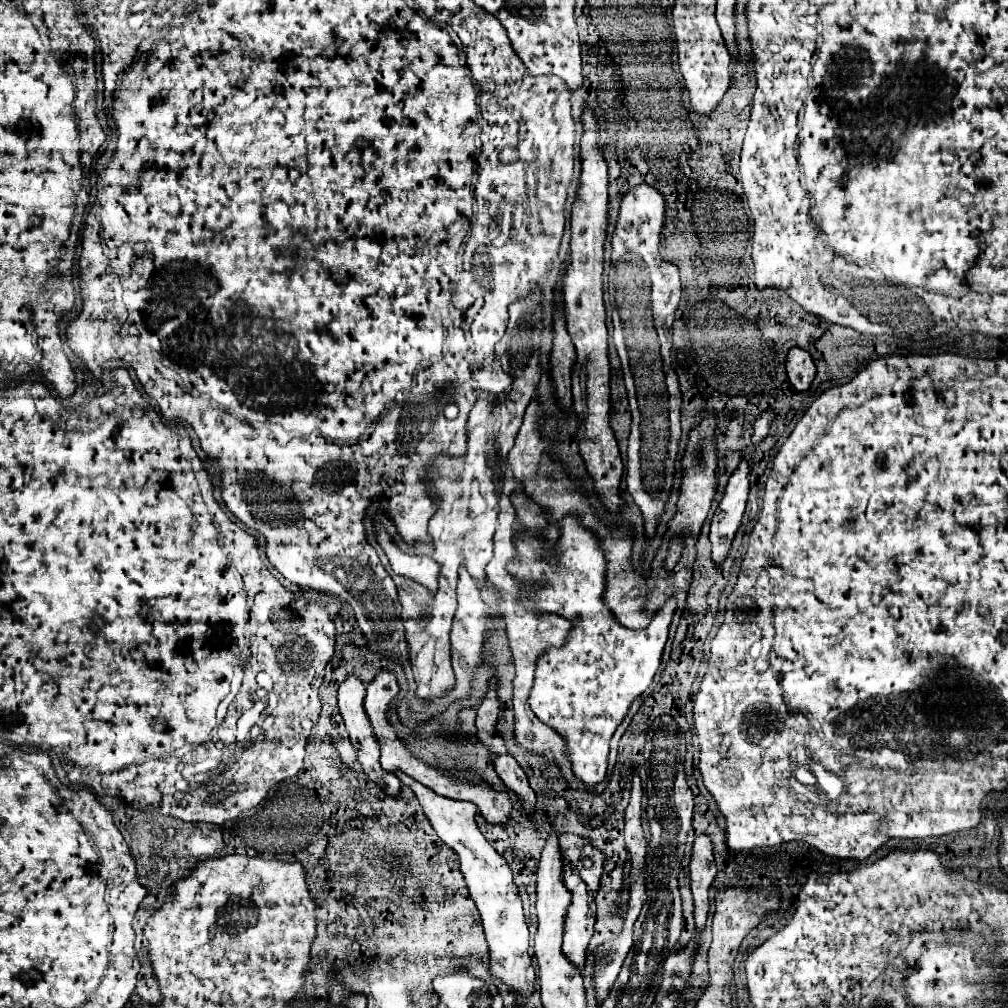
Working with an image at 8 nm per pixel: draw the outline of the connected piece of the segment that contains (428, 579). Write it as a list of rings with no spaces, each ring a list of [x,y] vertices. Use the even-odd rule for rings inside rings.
[[[375,524],[375,536],[379,546],[385,550],[389,564],[395,574],[401,574],[413,582],[425,586],[431,594],[437,592],[437,578],[439,578],[439,564],[433,562],[429,556],[417,556],[401,552],[401,548],[393,542],[393,538],[385,532],[381,524]]]

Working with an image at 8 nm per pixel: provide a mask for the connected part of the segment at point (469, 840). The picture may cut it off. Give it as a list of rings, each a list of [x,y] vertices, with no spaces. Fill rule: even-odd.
[[[397,772],[397,778],[415,792],[415,796],[417,796],[419,804],[423,806],[423,812],[429,818],[437,836],[449,848],[453,848],[455,854],[459,856],[459,864],[461,864],[461,872],[465,876],[467,890],[481,912],[485,936],[489,942],[489,954],[491,954],[489,968],[491,968],[493,978],[501,980],[503,984],[511,986],[513,990],[517,990],[521,994],[529,996],[533,992],[535,972],[533,972],[531,956],[527,952],[529,950],[529,930],[527,930],[527,922],[523,916],[523,904],[521,904],[517,886],[513,884],[513,872],[511,872],[509,864],[487,842],[487,838],[481,834],[481,830],[475,824],[477,806],[471,802],[443,798],[443,796],[431,792],[427,786],[411,780],[403,772]]]

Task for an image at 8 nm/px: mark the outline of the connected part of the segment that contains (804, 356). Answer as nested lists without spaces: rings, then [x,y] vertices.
[[[797,346],[789,350],[789,354],[787,354],[787,376],[789,376],[791,386],[797,392],[809,390],[809,386],[815,378],[815,372],[817,372],[817,366],[815,366],[815,362],[807,350],[797,348]]]

